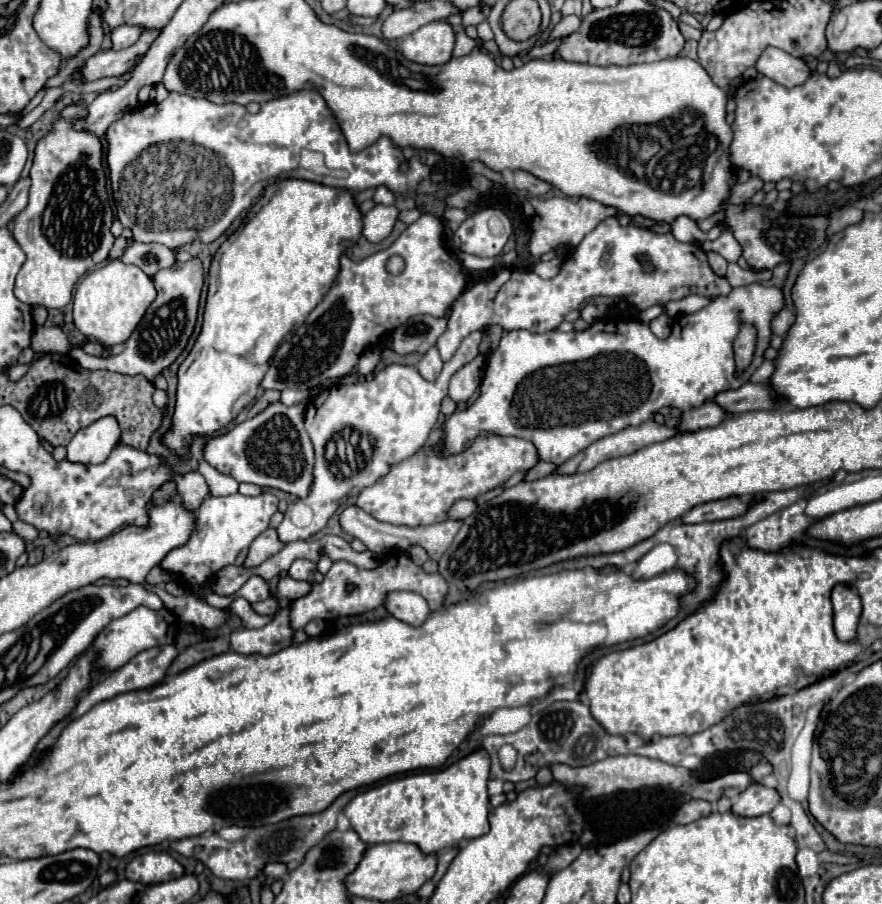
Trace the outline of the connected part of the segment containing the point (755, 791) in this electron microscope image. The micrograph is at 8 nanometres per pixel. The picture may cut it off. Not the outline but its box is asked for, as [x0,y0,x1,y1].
[732,784,780,816]

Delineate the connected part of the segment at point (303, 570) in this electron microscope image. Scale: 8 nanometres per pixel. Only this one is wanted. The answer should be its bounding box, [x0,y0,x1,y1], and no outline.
[288,560,316,580]

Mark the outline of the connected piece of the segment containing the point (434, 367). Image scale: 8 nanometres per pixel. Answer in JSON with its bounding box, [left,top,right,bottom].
[418,346,442,380]

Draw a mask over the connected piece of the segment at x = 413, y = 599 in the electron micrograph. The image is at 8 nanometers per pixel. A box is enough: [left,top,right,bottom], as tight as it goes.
[386,592,430,626]

